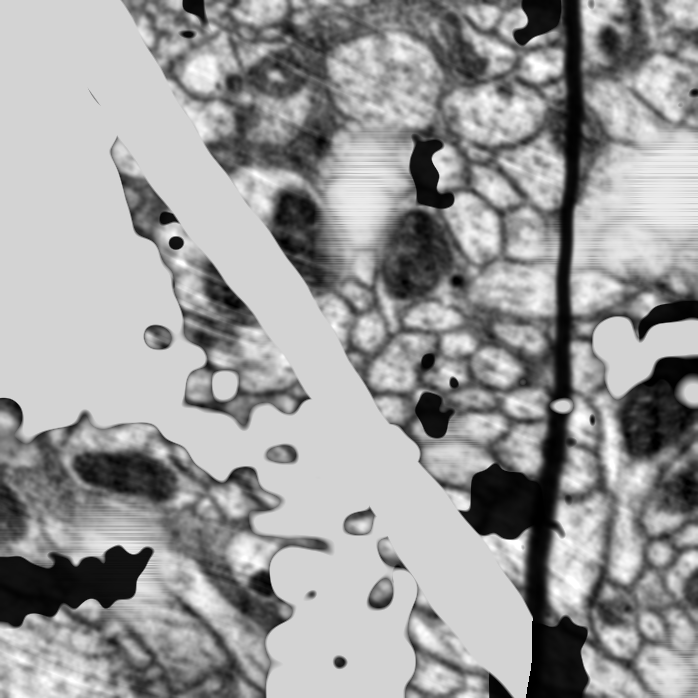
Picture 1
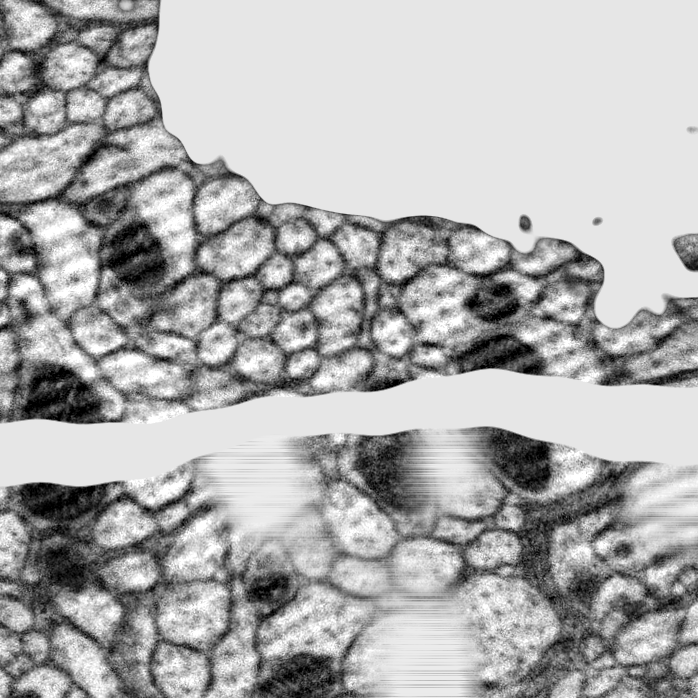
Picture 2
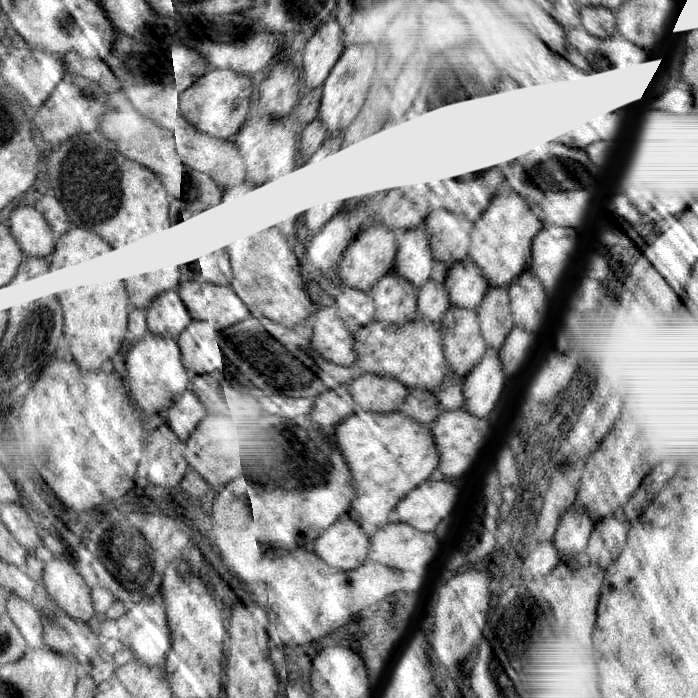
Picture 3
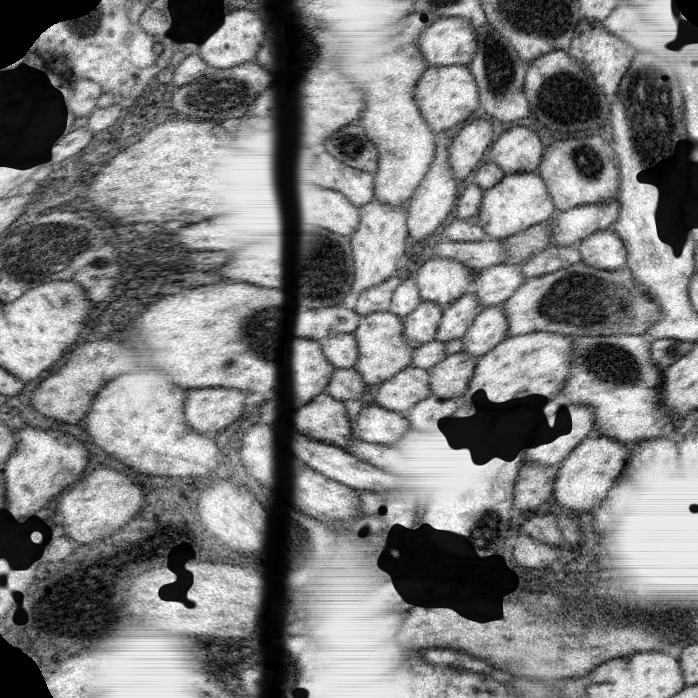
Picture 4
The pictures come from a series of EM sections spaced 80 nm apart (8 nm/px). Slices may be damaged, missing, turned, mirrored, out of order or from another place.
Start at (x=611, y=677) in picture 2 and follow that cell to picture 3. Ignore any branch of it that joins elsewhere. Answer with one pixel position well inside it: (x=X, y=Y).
(x=15, y=518)

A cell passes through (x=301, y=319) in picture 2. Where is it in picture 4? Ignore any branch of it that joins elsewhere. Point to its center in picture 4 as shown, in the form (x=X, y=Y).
(x=421, y=324)

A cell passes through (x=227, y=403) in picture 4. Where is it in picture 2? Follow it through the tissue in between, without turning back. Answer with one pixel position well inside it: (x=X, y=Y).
(x=565, y=301)

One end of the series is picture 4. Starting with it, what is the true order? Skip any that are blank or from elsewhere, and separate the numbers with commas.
4, 3, 1, 2

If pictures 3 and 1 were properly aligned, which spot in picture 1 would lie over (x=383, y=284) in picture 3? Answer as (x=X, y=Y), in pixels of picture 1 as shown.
(x=469, y=371)

